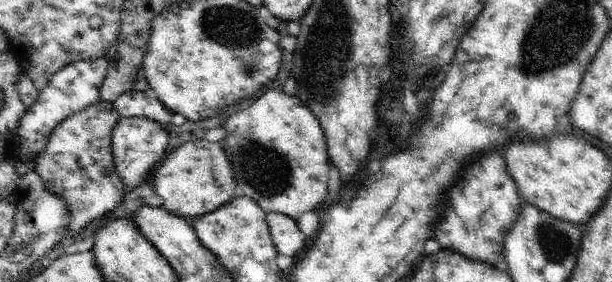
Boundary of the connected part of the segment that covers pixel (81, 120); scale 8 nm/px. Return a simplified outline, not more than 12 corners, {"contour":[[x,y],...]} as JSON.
{"contour":[[94,102],[34,159],[80,235],[125,200],[111,147],[120,117]]}

